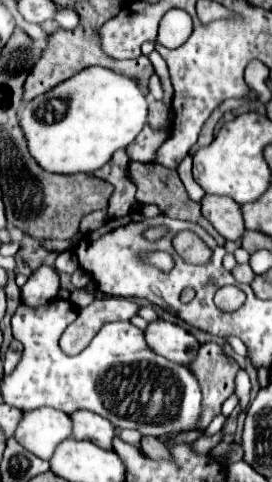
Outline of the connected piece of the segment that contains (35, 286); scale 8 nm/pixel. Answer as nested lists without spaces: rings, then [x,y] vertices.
[[[38,266],[28,282],[20,288],[22,290],[22,300],[28,306],[44,306],[52,302],[58,296],[60,290],[60,276],[52,266]]]

